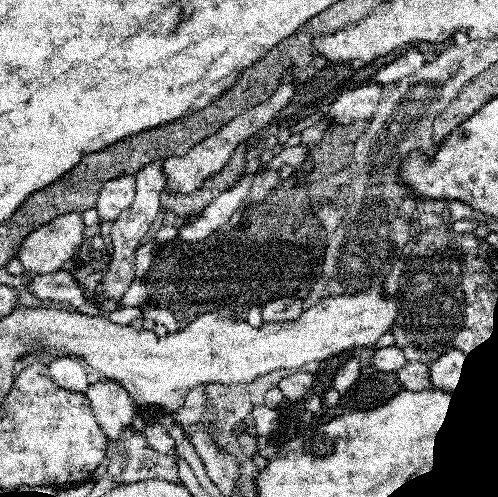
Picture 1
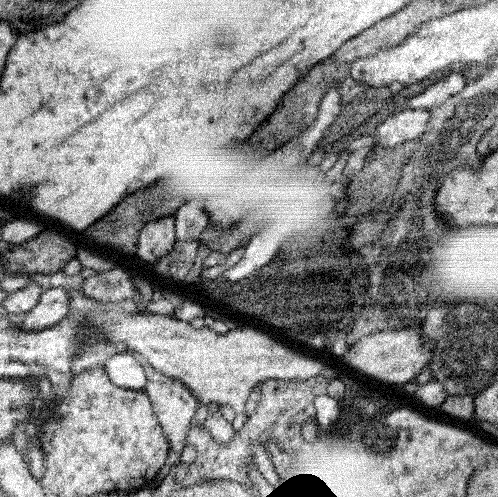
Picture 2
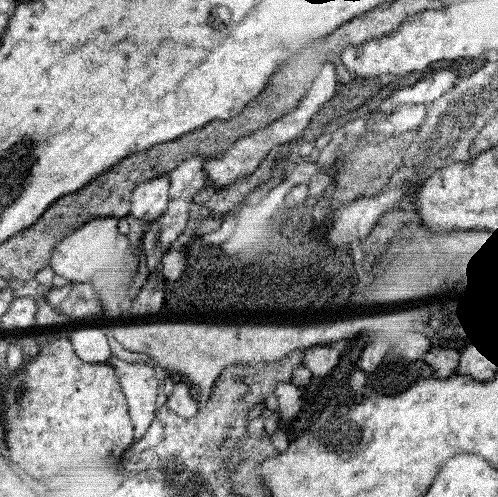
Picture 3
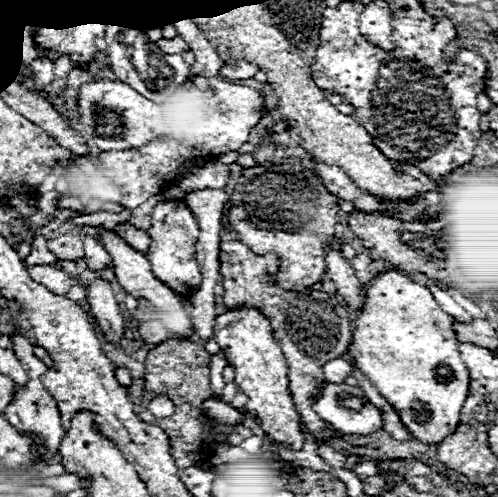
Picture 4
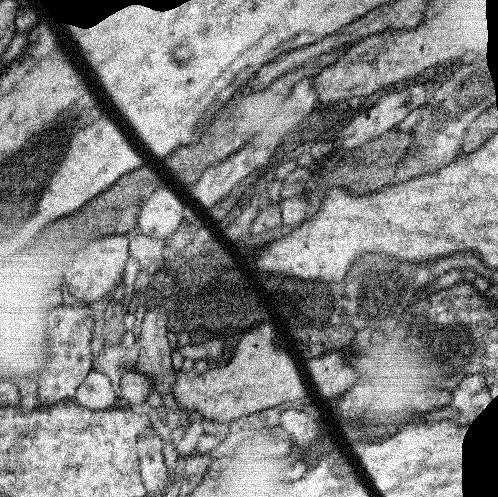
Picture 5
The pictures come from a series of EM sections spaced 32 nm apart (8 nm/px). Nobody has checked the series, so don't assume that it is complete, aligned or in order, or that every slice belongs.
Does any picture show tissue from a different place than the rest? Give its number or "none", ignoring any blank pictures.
4

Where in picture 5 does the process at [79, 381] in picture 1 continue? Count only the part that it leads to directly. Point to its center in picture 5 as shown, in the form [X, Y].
[96, 393]

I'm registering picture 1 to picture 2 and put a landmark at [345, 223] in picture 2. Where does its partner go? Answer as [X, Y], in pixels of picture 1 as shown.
[303, 191]

